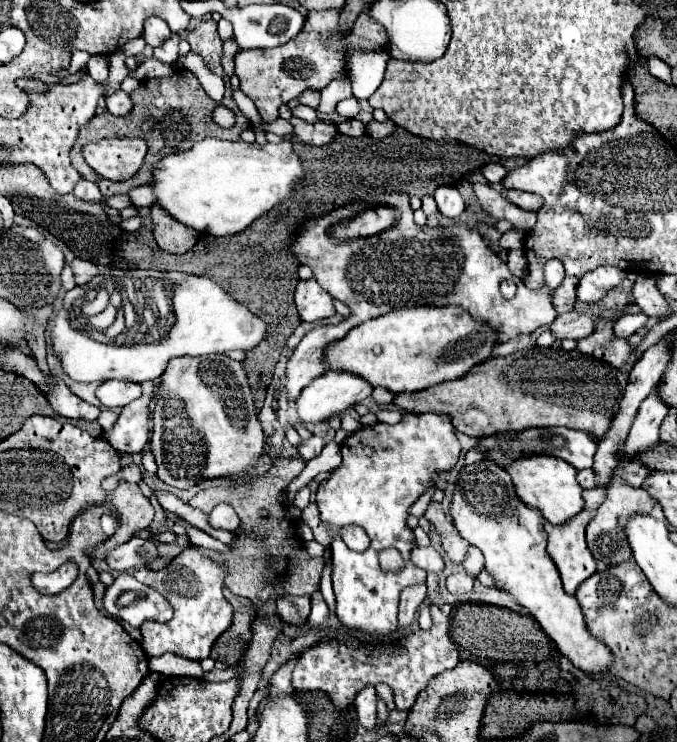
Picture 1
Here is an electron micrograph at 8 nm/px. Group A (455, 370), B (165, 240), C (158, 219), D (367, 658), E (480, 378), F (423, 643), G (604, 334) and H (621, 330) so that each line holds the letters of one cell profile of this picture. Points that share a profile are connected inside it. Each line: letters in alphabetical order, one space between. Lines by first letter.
A
B C
D F
E
G
H

